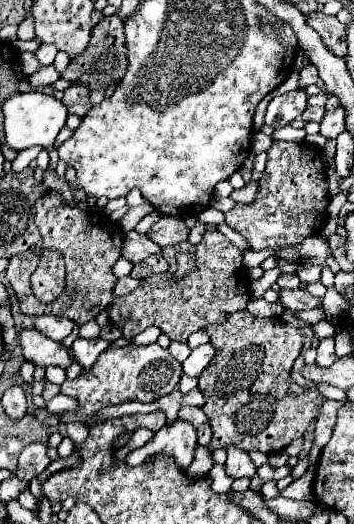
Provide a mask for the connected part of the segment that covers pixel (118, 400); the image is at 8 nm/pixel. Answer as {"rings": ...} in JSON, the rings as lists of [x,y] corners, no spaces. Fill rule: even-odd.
{"rings":[[[129,344],[123,348],[109,348],[91,366],[91,372],[87,376],[77,376],[75,380],[65,380],[61,384],[61,394],[73,396],[81,406],[77,412],[61,414],[61,418],[63,418],[61,422],[63,424],[67,424],[67,422],[91,424],[91,416],[105,406],[123,404],[129,400],[153,402],[153,400],[173,392],[181,374],[183,374],[181,364],[171,356],[169,350],[163,350],[159,344],[149,344],[149,346]]]}

